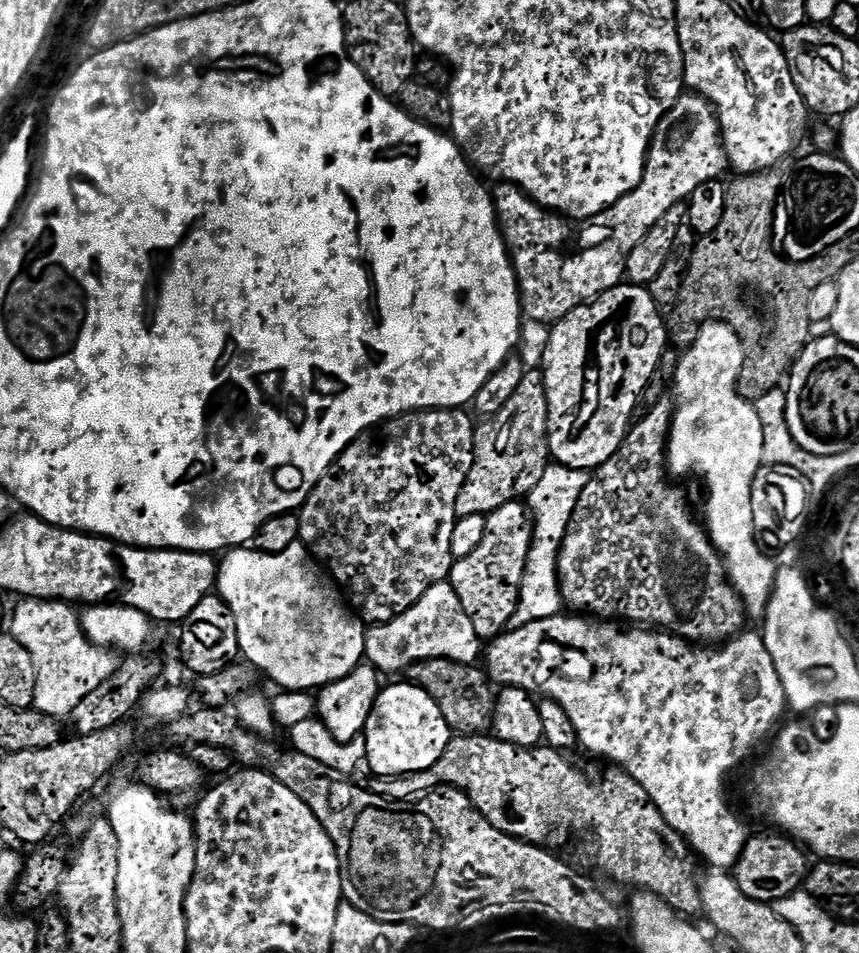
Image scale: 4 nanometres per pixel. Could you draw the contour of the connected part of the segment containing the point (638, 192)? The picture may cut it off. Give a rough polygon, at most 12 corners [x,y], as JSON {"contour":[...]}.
{"contour":[[695,94],[658,122],[642,182],[608,232],[573,225],[517,184],[491,189],[525,317],[548,326],[625,279],[628,255],[728,168]]}

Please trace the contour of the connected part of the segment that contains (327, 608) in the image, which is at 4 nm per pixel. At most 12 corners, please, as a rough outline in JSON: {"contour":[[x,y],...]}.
{"contour":[[305,544],[231,549],[240,656],[311,693],[365,659],[365,621]]}

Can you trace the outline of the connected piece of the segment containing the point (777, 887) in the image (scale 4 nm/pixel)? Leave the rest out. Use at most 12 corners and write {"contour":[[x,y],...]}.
{"contour":[[780,830],[749,835],[734,875],[763,904],[801,891],[810,856]]}

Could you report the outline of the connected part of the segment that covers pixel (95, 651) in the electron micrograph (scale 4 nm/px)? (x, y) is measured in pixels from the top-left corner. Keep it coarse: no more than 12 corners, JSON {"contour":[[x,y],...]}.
{"contour":[[24,598],[10,634],[37,671],[33,707],[57,720],[117,658],[58,600]]}

